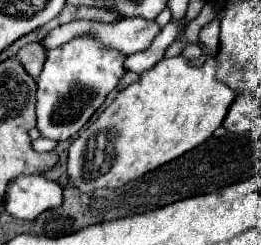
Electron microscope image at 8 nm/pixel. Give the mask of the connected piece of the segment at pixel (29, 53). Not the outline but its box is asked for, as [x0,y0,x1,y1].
[17,42,47,78]

